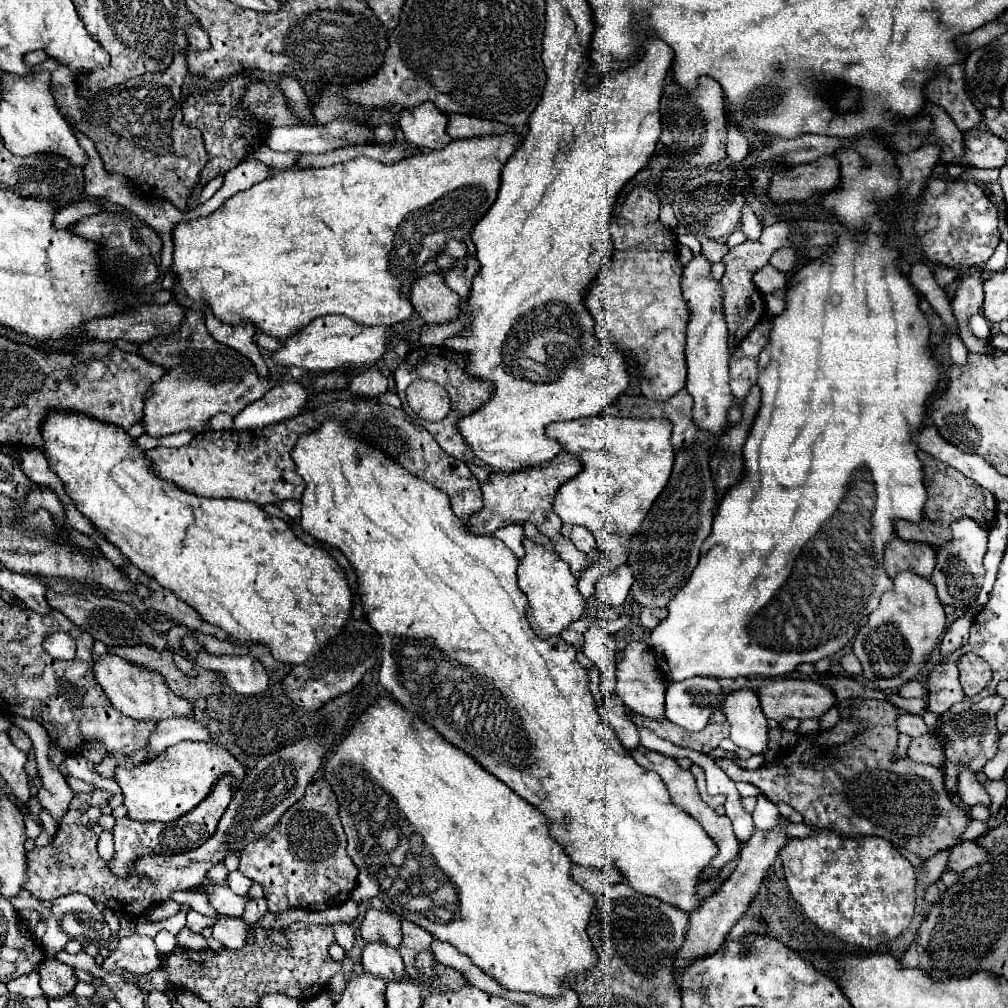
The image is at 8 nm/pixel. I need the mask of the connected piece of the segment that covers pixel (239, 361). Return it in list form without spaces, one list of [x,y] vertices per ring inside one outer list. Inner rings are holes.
[[[183,306],[185,316],[177,332],[159,334],[149,342],[139,344],[137,354],[165,370],[165,376],[155,382],[145,394],[143,428],[153,438],[163,438],[181,430],[203,432],[207,420],[219,412],[231,416],[239,414],[245,406],[259,400],[277,378],[259,378],[255,366],[239,352],[223,346],[211,338],[205,328],[205,314]]]

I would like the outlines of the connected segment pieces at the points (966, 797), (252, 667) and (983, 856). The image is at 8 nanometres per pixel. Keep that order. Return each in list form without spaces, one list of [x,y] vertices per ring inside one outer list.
[[[961,766],[959,776],[957,776],[957,792],[963,804],[967,806],[975,806],[975,804],[991,804],[983,784],[977,780],[977,776],[973,774],[973,770],[969,766]]]
[[[185,638],[183,646],[185,650],[189,650],[189,654],[197,658],[199,666],[219,672],[237,694],[253,696],[269,688],[267,670],[255,656],[211,656],[205,650],[201,650],[201,646],[193,642],[193,638]]]
[[[961,842],[949,850],[947,870],[951,872],[965,872],[967,868],[981,864],[987,860],[987,852],[975,842]]]

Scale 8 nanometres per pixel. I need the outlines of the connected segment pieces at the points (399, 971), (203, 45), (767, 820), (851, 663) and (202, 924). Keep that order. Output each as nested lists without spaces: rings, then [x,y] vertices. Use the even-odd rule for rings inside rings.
[[[367,942],[361,954],[363,968],[383,980],[399,980],[405,976],[401,956],[395,948],[389,948],[385,942]]]
[[[201,26],[189,28],[189,40],[195,50],[209,50],[209,38]]]
[[[763,794],[757,796],[757,808],[753,812],[753,822],[757,830],[771,830],[779,824],[777,806],[771,800],[767,800]]]
[[[853,652],[843,654],[843,656],[839,658],[839,664],[841,664],[841,668],[843,668],[845,672],[849,672],[851,676],[861,674],[861,664],[859,664],[859,660],[857,660],[857,656],[855,656]]]
[[[189,910],[189,914],[187,914],[187,926],[189,926],[193,932],[201,932],[203,928],[213,926],[213,924],[215,924],[213,918],[207,918],[207,916],[203,916],[203,914],[195,912],[195,910]]]

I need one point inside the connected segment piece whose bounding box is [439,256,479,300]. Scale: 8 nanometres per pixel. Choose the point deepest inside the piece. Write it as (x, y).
(459, 277)

